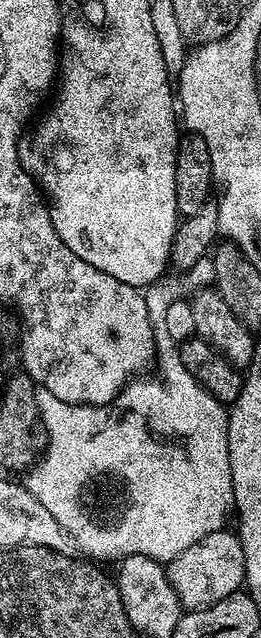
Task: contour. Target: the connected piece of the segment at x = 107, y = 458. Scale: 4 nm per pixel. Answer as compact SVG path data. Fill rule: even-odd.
M160 321L154 327L154 343L156 346L156 370L158 377L142 375L131 380L129 385L118 393L107 405L73 405L64 403L64 399L56 399L52 391L38 389L38 409L42 412L42 424L46 427L46 451L44 456L25 474L24 484L26 490L56 518L56 523L68 531L79 550L83 549L85 556L97 559L99 562L111 561L117 563L128 555L148 555L148 559L156 559L169 563L180 555L180 551L188 551L192 543L204 539L204 535L214 533L227 524L226 512L232 509L232 490L230 487L230 460L228 459L228 419L230 414L227 406L221 405L212 394L206 390L184 367L184 359L180 359L179 342L174 341L164 323Z

